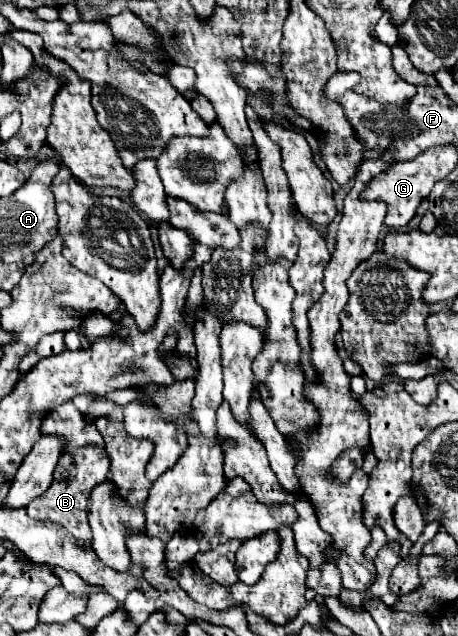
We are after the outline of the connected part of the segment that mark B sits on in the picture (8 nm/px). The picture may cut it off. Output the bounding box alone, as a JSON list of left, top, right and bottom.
[27,451,109,539]

